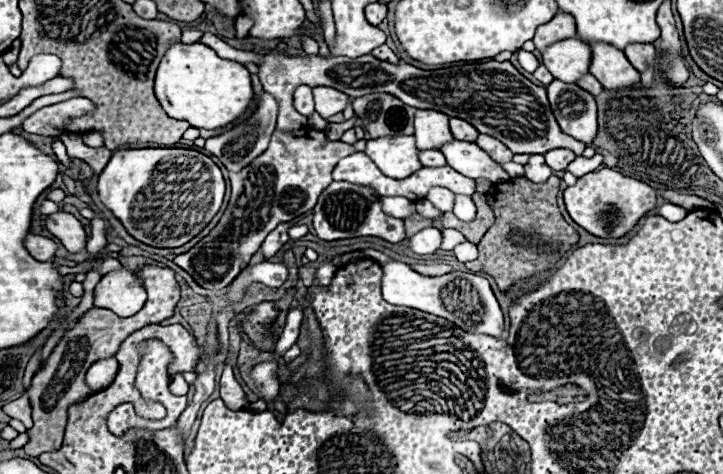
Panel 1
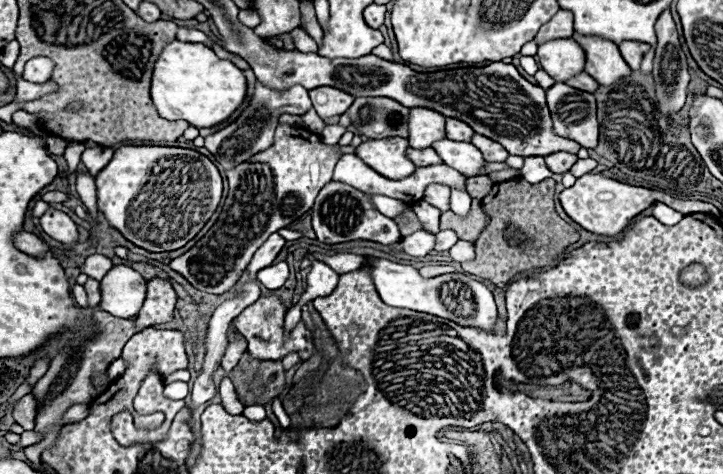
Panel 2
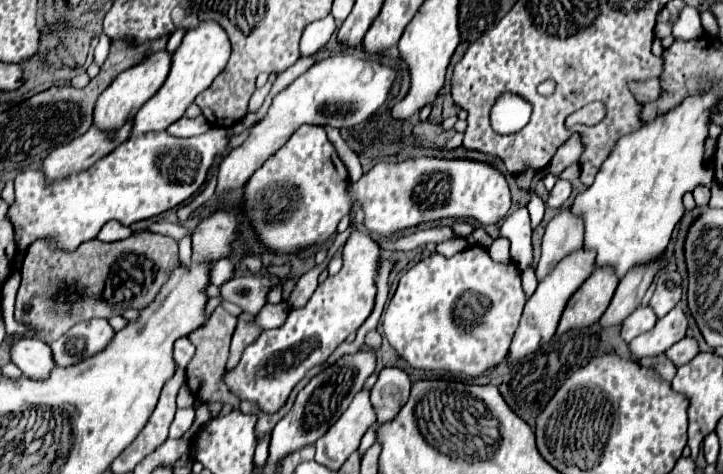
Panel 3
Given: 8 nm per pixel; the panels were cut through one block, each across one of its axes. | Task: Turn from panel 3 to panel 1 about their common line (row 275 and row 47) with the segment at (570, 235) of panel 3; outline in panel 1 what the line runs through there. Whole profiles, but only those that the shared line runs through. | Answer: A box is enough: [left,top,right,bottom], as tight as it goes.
[534,12,574,52]

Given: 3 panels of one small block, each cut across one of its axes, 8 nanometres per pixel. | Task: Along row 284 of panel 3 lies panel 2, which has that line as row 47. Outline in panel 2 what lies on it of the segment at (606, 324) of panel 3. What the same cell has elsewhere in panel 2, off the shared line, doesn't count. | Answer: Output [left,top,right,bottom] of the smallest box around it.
[618,42,650,70]

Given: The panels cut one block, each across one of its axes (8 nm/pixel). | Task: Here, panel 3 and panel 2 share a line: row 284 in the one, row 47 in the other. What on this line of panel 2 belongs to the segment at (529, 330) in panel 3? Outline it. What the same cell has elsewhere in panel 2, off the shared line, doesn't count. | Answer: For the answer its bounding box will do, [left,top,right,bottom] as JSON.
[538,38,586,82]

